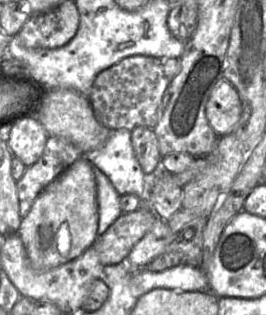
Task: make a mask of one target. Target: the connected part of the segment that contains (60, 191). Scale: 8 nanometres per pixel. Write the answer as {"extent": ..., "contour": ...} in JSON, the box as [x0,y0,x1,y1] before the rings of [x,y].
{"extent":[18,156,98,271],"contour":[[[82,156],[46,186],[33,202],[28,214],[21,219],[18,235],[21,238],[31,266],[39,271],[65,264],[91,247],[98,234],[97,186],[91,156]]]}

